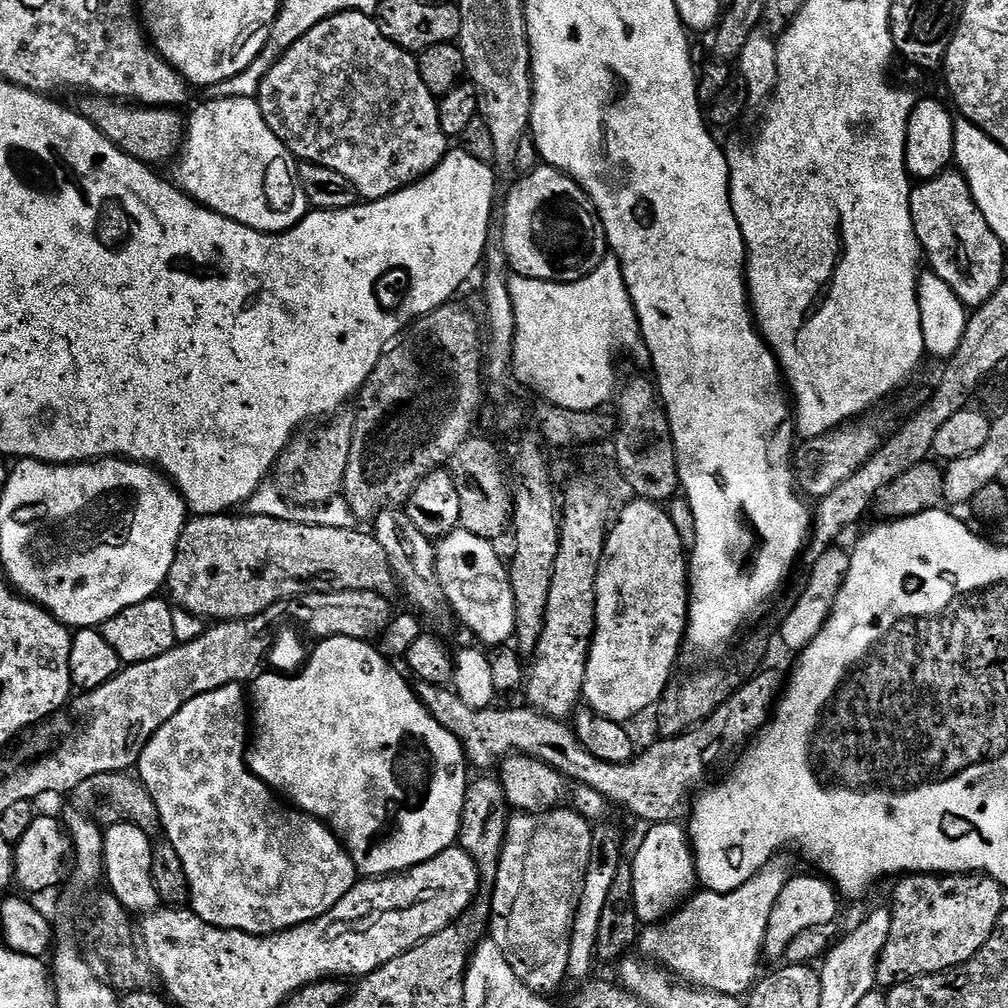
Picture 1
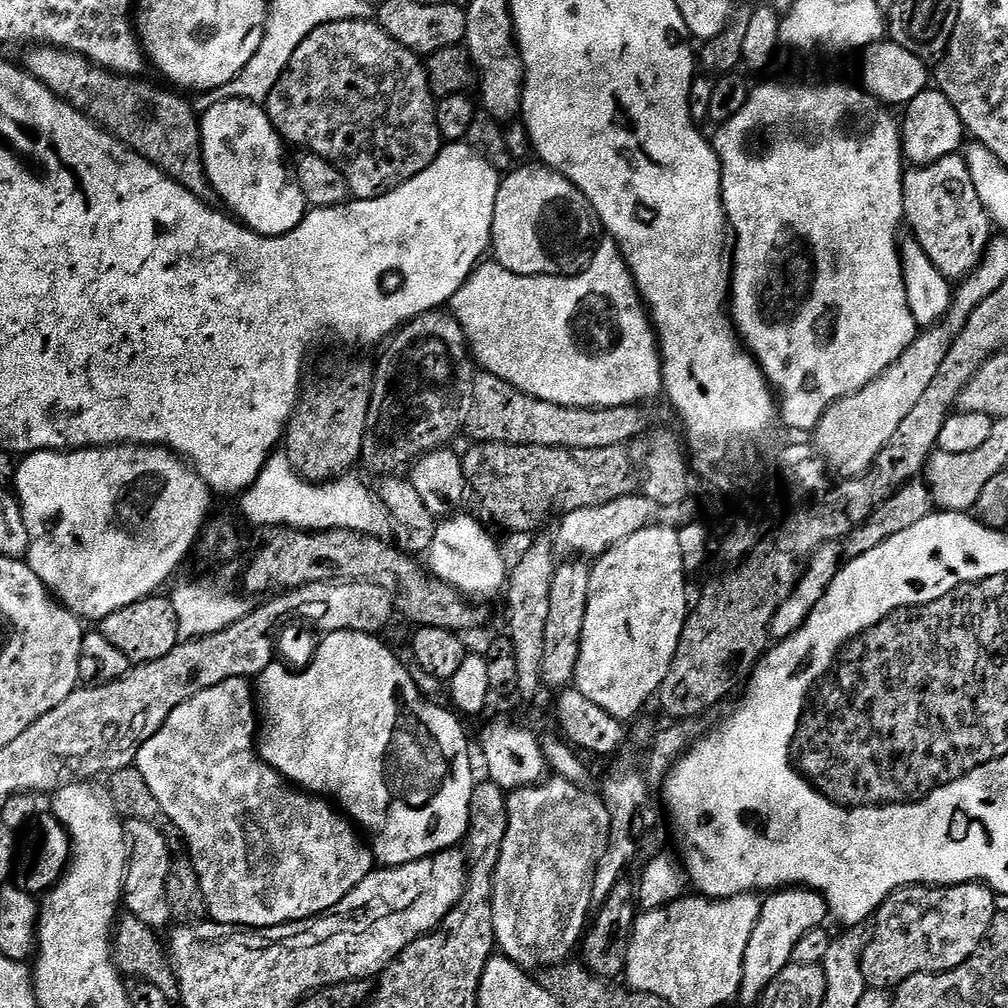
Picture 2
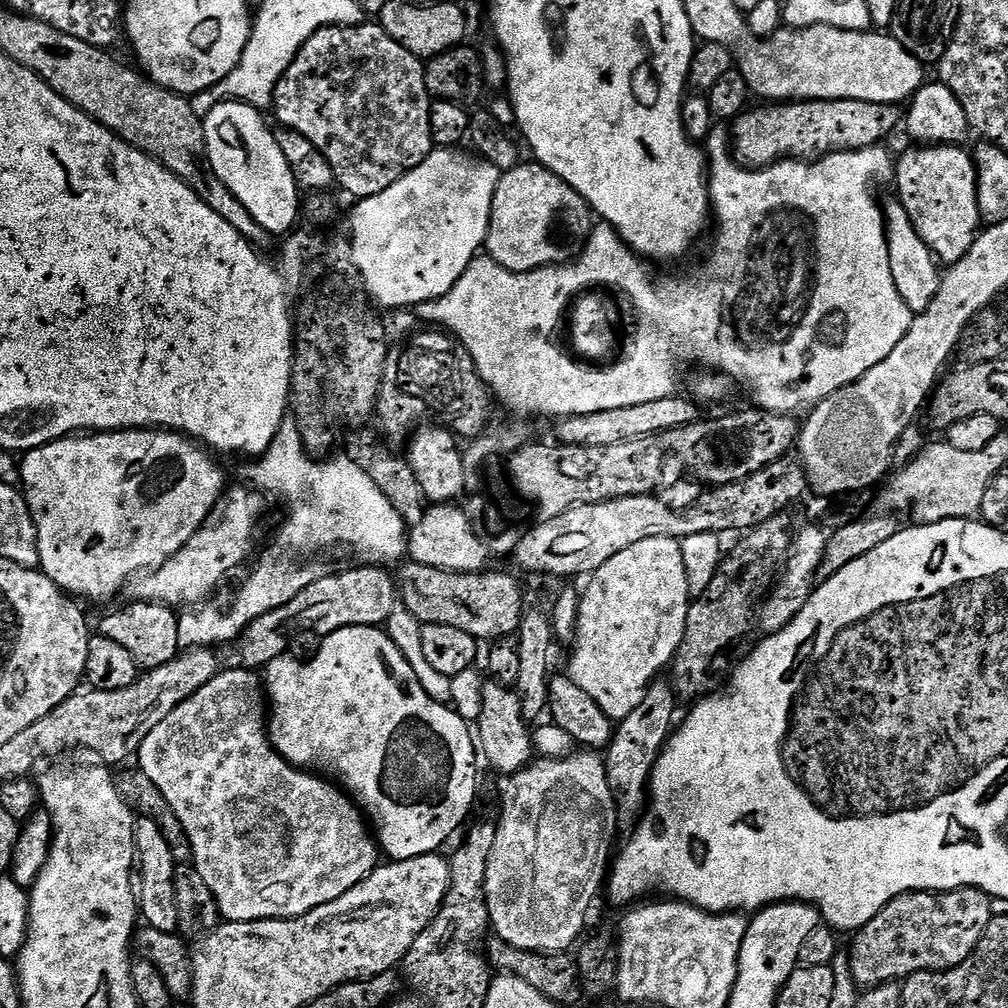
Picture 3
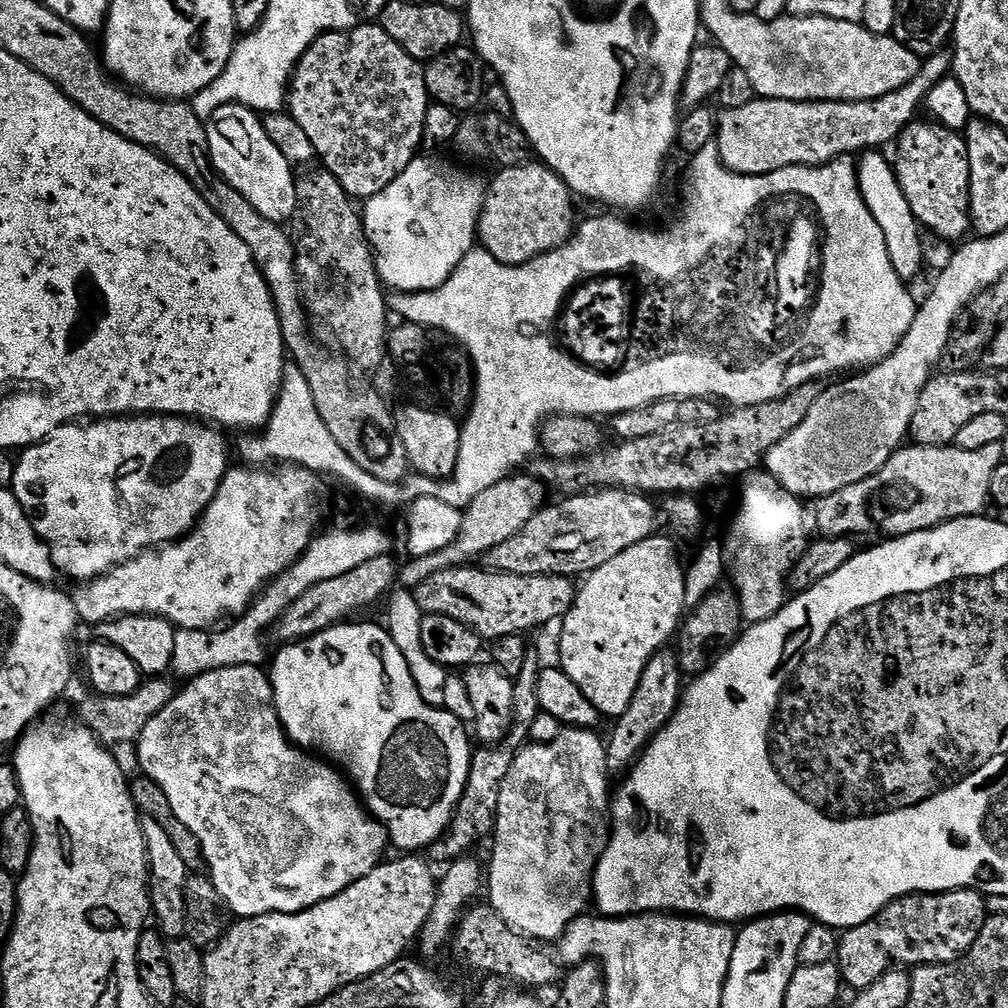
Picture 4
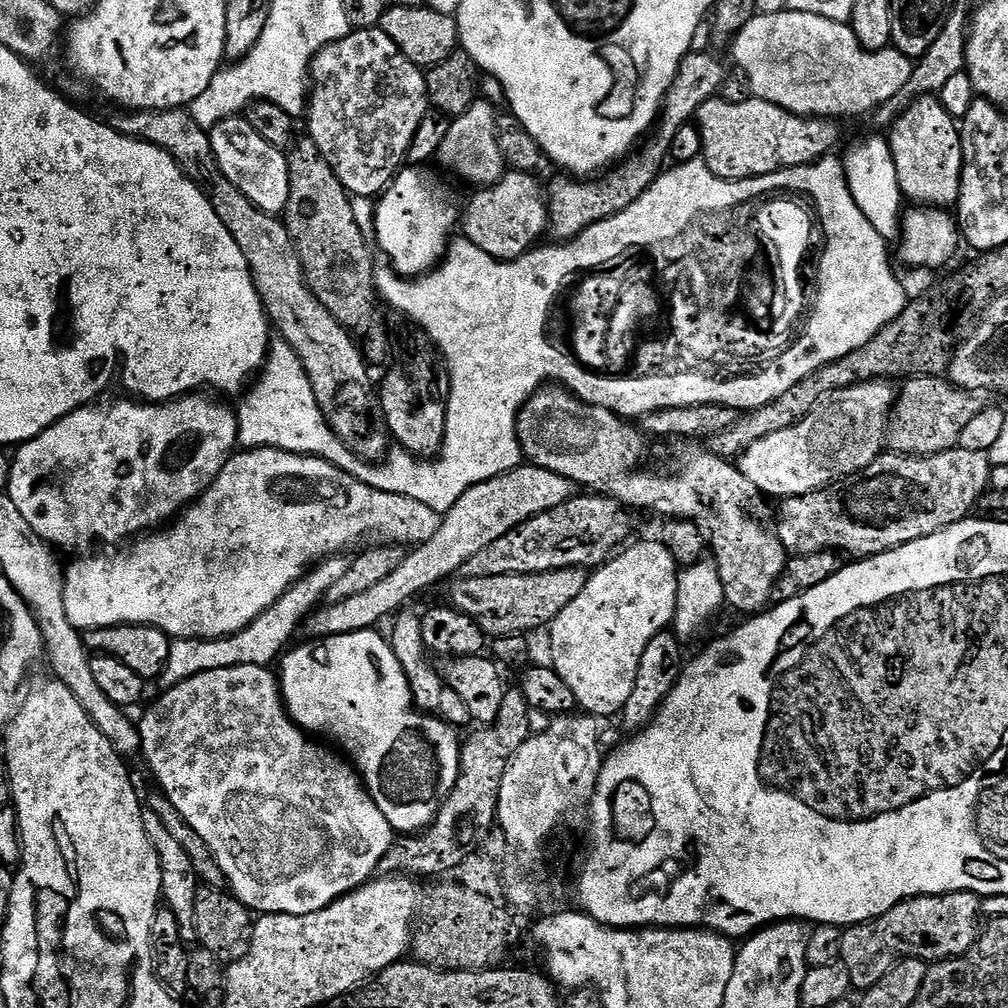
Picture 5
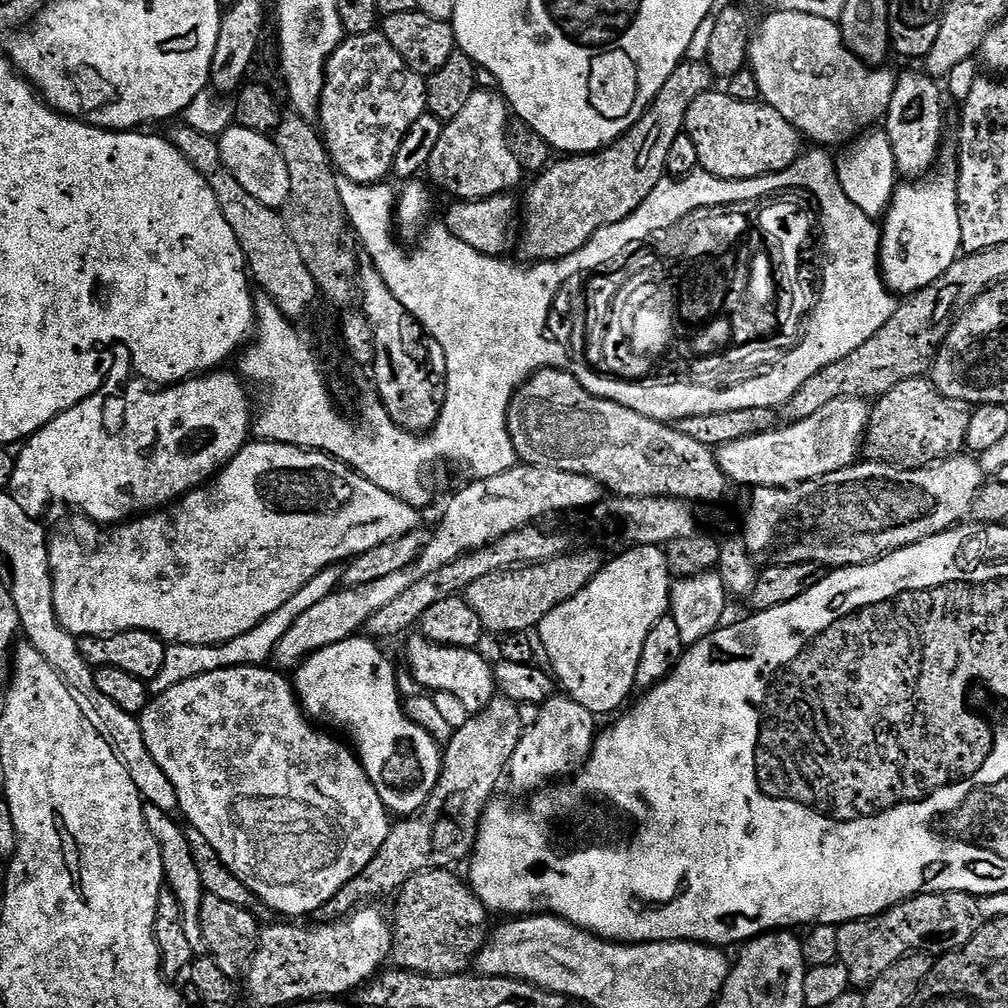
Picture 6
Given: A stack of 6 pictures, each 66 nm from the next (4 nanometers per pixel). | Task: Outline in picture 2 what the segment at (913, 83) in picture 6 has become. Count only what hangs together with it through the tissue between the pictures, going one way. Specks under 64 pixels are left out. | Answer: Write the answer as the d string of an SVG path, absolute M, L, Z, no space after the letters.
M960 154L905 171L904 219L930 262L949 282L963 281L975 272L994 236L994 225L978 198L968 163Z

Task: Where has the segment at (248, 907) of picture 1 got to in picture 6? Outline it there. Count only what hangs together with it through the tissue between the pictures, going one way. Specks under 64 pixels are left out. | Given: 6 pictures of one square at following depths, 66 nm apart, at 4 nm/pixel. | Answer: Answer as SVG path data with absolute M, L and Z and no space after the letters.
M268 666L214 670L210 674L190 678L190 682L178 682L178 686L170 686L166 694L152 696L138 719L142 726L142 738L146 738L146 750L154 754L154 762L162 766L166 778L170 778L178 794L183 819L188 819L187 823L196 828L198 834L202 834L202 838L210 842L210 846L214 846L218 858L222 858L224 865L270 910L281 912L284 915L281 917L284 918L300 918L296 916L304 916L307 912L308 915L315 914L323 904L330 902L330 898L334 898L334 894L338 894L338 890L342 890L342 886L346 886L346 882L353 880L372 861L374 854L378 854L382 842L386 842L390 813L382 798L378 796L378 790L374 790L374 782L360 764L359 755L347 743L344 745L342 741L335 740L331 731L319 732L316 729L319 727L309 719L301 707L293 681L289 677L287 680L284 676L287 675Z

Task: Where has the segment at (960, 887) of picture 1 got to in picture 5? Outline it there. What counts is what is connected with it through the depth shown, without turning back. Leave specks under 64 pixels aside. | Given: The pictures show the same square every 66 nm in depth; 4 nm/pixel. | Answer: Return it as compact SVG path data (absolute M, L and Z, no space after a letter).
M944 892L941 896L911 896L895 904L886 914L839 933L839 963L848 971L853 989L867 990L899 960L939 962L960 956L982 931L982 900L975 892Z

